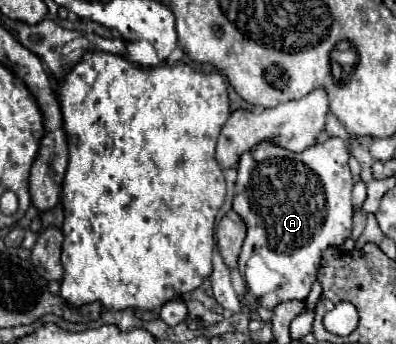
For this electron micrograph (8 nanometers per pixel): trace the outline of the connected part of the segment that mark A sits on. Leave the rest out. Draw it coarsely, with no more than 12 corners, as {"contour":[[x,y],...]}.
{"contour":[[348,147],[240,157],[234,211],[286,279],[260,297],[304,301],[322,251],[352,233]]}

